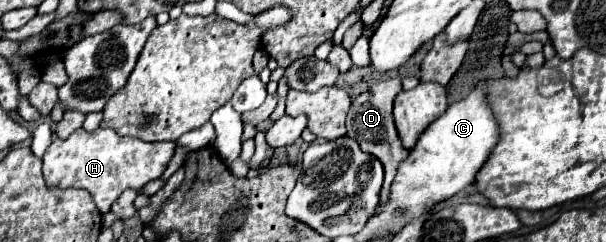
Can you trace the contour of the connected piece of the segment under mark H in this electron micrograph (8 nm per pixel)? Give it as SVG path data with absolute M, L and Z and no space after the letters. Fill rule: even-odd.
M98 128L96 132L76 130L70 138L56 138L44 154L44 180L58 188L84 188L94 198L94 204L106 214L112 202L126 190L140 190L146 182L160 178L166 170L176 144L174 142L142 142L136 138L118 136L110 128Z

